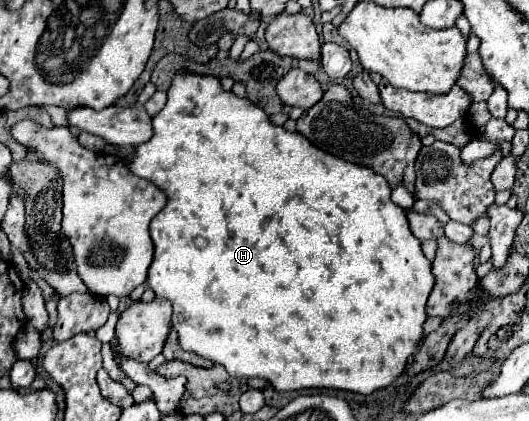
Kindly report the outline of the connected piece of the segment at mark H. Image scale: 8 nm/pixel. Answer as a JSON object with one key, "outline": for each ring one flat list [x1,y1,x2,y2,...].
{"outline":[[191,71,175,73,167,91,167,103,153,117,153,137,135,147,127,157,127,167,133,175,153,181,153,185,167,195,165,207,151,221,155,255,147,283,159,299,171,301,179,347,223,365,231,377,269,379,277,391,327,387,369,395,375,389,387,387,405,369,407,357,417,351,423,337,423,323,427,319,425,303,433,289,433,273,429,259,421,251,421,243,413,239,413,233,409,231,405,211,389,199,391,189,385,183,385,177,377,175,369,167,361,167,321,151,303,139,301,133,291,133,273,125,261,107,251,103,247,97,237,97,233,91,225,91,217,77,197,75]]}

